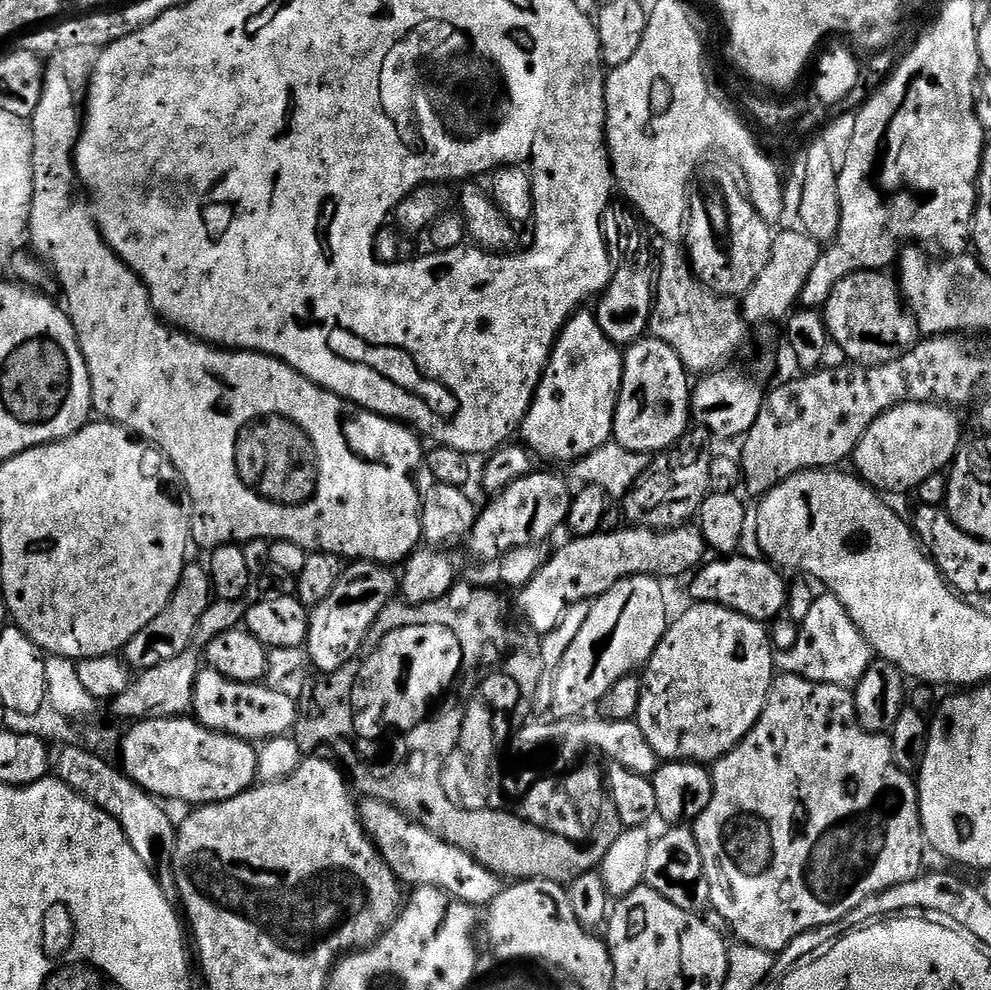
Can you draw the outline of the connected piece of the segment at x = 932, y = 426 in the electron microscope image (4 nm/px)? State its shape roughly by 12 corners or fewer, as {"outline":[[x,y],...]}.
{"outline":[[897,404],[862,434],[855,475],[919,489],[962,447],[959,416]]}

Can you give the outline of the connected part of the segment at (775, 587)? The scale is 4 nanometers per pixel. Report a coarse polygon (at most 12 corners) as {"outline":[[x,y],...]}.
{"outline":[[767,559],[701,563],[691,599],[775,621],[790,584]]}

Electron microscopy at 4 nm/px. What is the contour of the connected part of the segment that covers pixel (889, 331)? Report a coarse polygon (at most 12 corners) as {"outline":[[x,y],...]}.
{"outline":[[884,270],[835,284],[822,315],[853,365],[889,364],[921,339]]}

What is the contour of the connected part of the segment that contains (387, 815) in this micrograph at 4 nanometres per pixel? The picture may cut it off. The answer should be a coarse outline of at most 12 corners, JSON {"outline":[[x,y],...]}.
{"outline":[[392,805],[365,832],[403,885],[487,907],[503,879]]}

